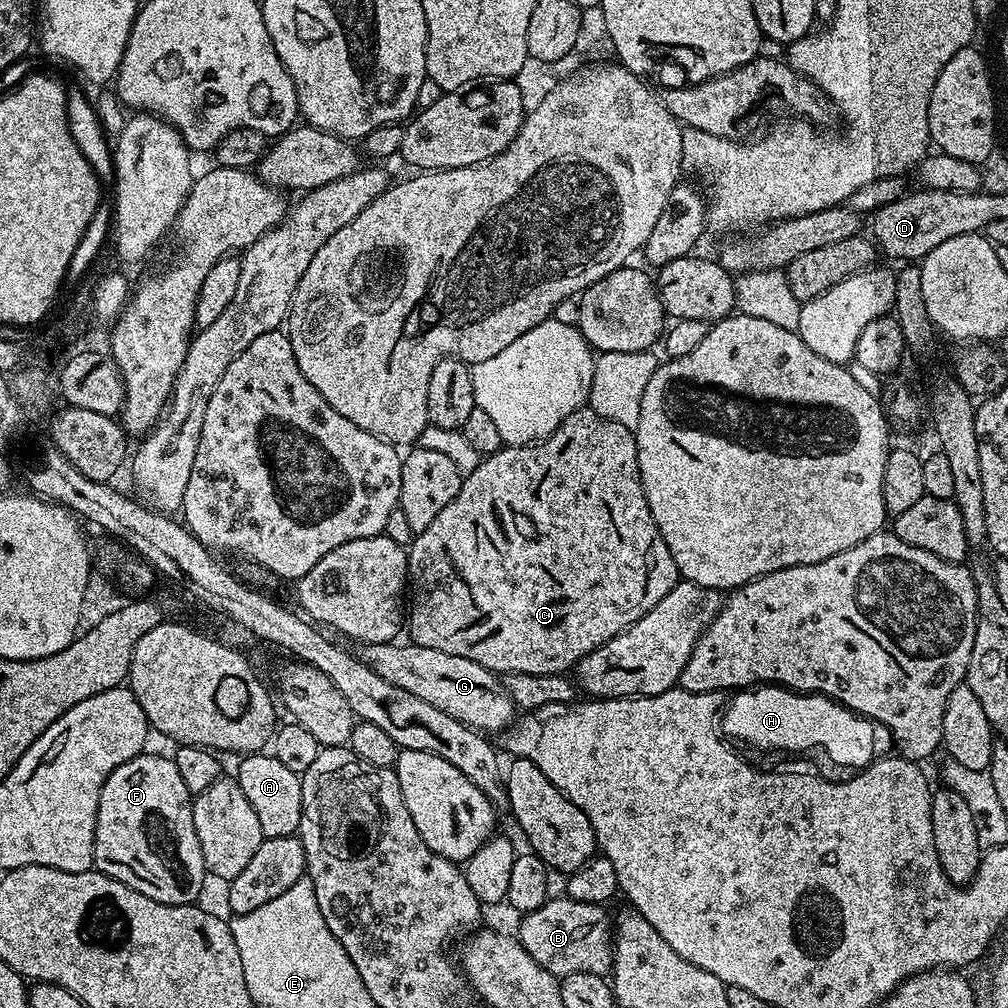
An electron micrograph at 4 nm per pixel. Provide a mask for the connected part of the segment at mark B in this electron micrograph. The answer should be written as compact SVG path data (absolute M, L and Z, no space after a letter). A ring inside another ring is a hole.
M550 898L538 910L523 913L518 931L520 944L542 966L557 978L570 974L598 974L607 977L612 970L614 924L599 904L587 904L575 899Z

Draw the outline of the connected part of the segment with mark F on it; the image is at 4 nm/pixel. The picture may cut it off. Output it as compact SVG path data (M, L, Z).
M141 754L130 758L130 762L122 762L122 766L106 778L98 798L92 863L95 871L138 890L138 894L146 894L146 898L154 898L154 902L194 904L201 899L200 891L206 881L202 846L198 846L198 833L194 831L194 796L182 783L175 759L148 755Z

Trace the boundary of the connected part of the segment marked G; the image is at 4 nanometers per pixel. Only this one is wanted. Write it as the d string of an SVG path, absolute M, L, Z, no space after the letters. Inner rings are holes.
M393 642L390 644L365 644L359 649L358 655L364 665L378 678L398 686L402 690L410 690L414 698L422 698L422 702L430 702L430 706L438 706L442 714L450 714L450 718L458 718L467 728L475 728L485 734L503 733L517 719L518 709L508 696L497 673L478 662L470 662L470 658L458 658L458 654L446 654L442 650L430 650L430 646L418 646L411 642Z

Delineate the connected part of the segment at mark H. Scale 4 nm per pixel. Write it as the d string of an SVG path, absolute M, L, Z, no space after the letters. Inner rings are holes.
M779 685L740 690L733 696L720 716L720 730L727 739L734 737L764 750L808 750L818 746L832 763L852 768L848 770L865 768L876 758L877 725L826 696L795 693Z

